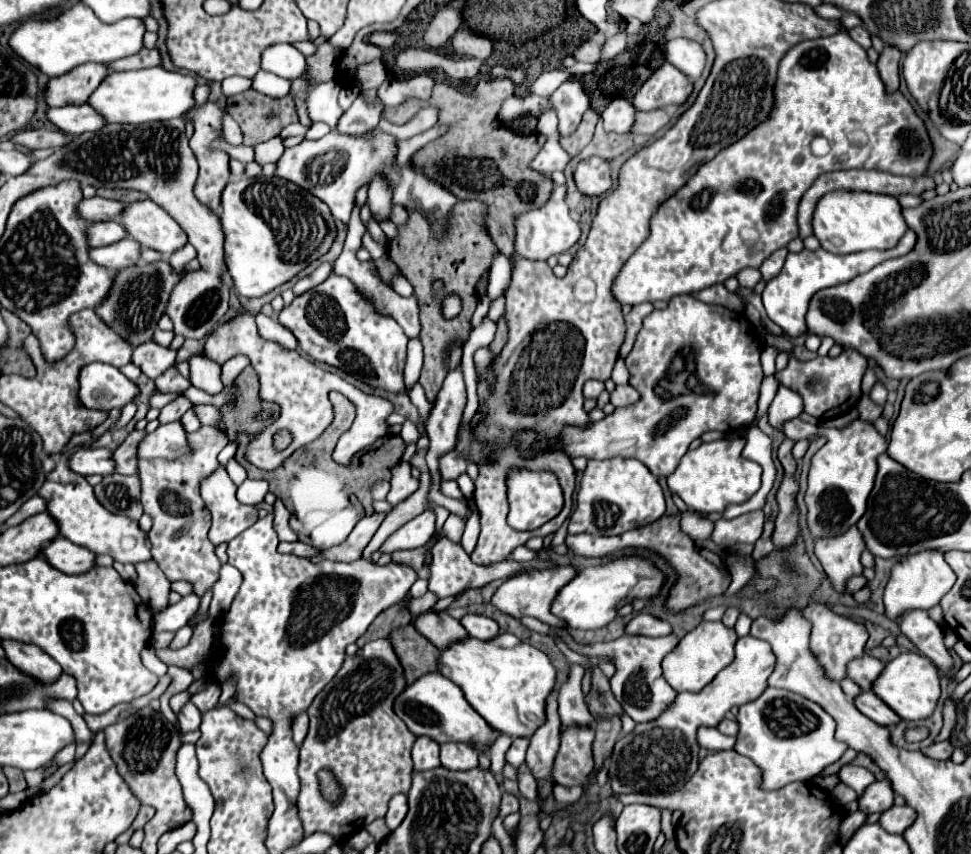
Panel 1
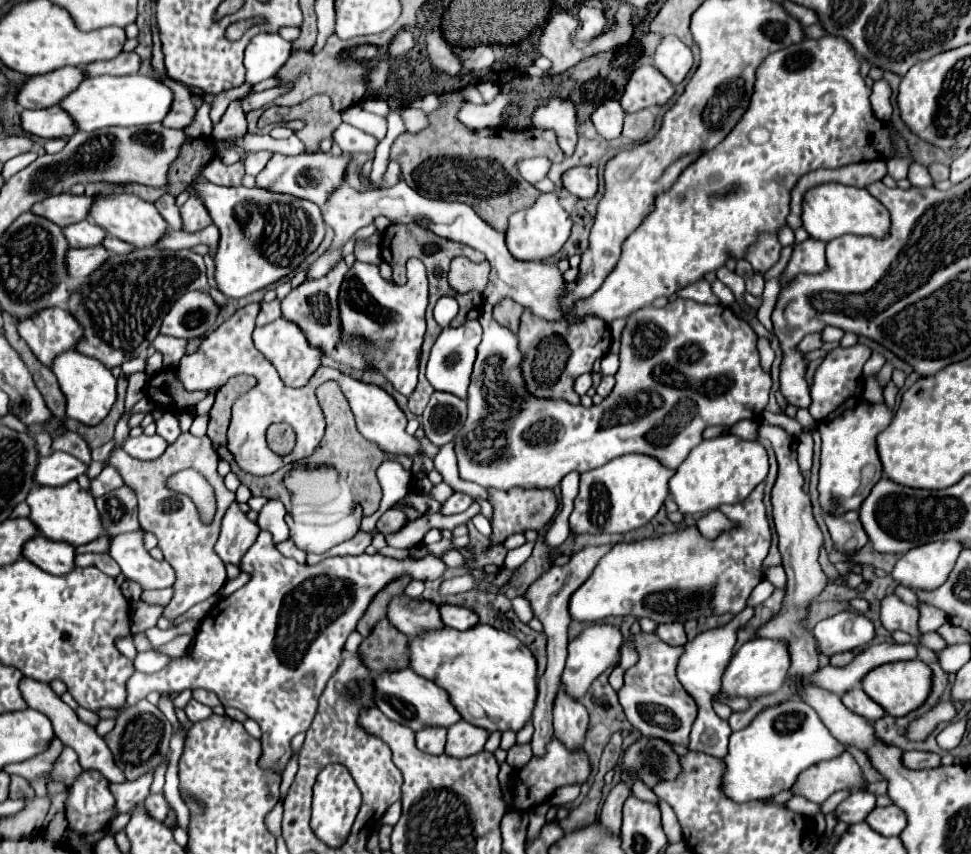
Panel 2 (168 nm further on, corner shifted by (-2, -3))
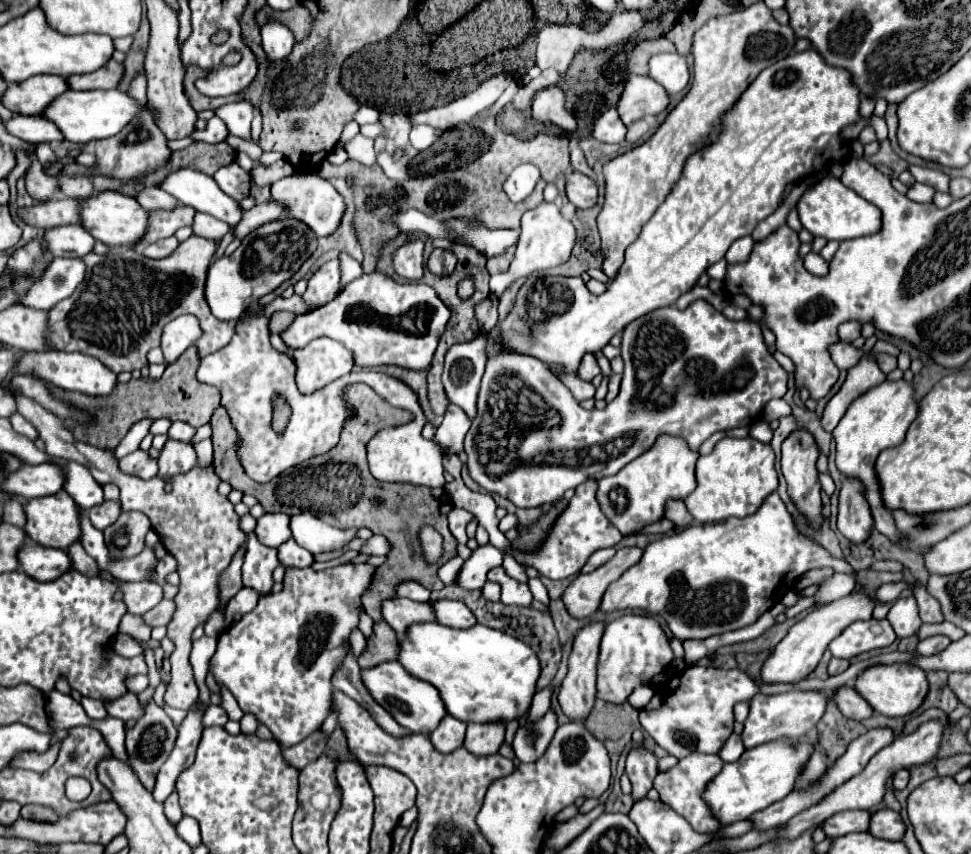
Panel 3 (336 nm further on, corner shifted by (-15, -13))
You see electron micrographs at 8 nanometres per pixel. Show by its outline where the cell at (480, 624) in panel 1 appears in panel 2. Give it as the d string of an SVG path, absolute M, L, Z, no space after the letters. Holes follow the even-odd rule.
M441 604L439 612L441 612L441 620L445 622L445 626L455 628L455 630L467 630L479 624L479 618L475 616L475 612L457 604Z

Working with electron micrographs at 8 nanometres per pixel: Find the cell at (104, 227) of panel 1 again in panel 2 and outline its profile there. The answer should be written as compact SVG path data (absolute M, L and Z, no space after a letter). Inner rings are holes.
M81 220L81 222L65 226L63 236L67 236L67 242L71 248L89 248L89 246L101 244L101 240L107 234L97 224L91 224L89 220Z

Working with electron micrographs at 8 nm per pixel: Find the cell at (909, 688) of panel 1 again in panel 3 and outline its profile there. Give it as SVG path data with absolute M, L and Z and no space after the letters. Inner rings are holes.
M896 662L896 664L888 664L888 666L872 666L868 670L864 670L856 682L854 688L862 694L862 698L878 712L890 718L896 716L908 716L910 712L918 710L922 706L922 702L928 696L928 680L926 680L926 672L924 670L916 670L916 666L912 666L910 662Z

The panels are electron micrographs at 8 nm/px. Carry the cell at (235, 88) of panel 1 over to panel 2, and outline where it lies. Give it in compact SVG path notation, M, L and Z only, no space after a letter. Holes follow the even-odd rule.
M203 102L203 106L195 112L193 122L189 126L185 126L183 132L187 136L193 136L193 138L201 138L201 136L209 138L211 136L211 126L207 126L207 114L209 114L209 106Z

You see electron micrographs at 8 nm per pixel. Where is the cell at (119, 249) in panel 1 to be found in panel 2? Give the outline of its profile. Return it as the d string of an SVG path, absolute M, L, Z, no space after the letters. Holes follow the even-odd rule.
M103 246L95 248L69 248L67 250L67 274L71 278L85 278L109 258Z

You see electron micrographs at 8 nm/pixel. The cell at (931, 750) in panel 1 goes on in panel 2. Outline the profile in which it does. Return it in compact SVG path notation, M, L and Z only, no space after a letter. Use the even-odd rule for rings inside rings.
M905 752L901 762L909 770L923 770L923 768L941 766L941 758L937 754L931 754L931 752Z

